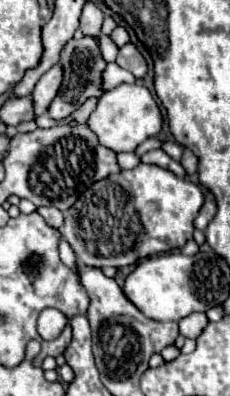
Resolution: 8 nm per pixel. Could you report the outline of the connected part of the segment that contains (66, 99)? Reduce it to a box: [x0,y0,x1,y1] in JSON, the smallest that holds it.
[47,37,105,121]

